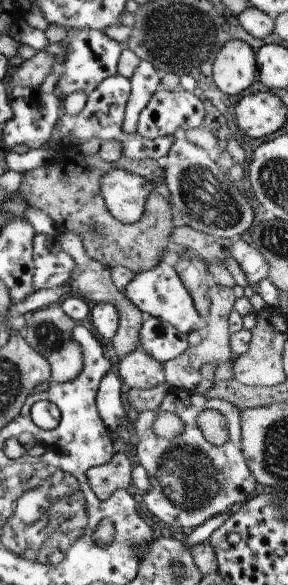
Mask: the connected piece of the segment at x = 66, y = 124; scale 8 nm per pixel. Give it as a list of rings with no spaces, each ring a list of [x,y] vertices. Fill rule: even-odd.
[[[119,74],[106,78],[97,85],[97,88],[88,94],[85,107],[79,114],[71,115],[65,112],[58,118],[56,123],[56,135],[62,138],[73,136],[82,142],[88,141],[92,136],[97,136],[99,140],[117,140],[123,148],[123,156],[131,160],[155,159],[166,156],[177,136],[161,136],[157,140],[139,140],[139,133],[127,134],[123,132],[123,122],[125,122],[125,109],[127,100],[131,94],[131,86],[128,78]],[[141,144],[147,144],[147,152],[141,150]]]

